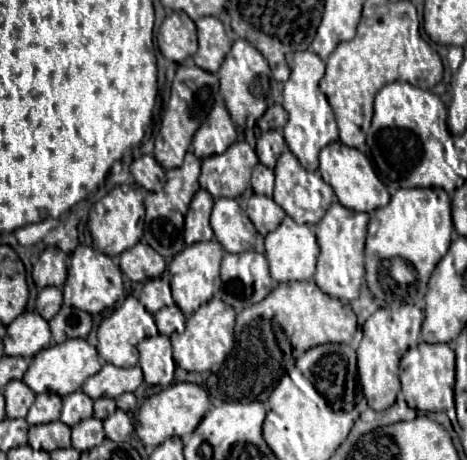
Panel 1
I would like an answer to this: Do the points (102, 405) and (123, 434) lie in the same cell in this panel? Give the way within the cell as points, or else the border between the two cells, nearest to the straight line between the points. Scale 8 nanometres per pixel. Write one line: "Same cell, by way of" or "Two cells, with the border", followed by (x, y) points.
Two cells, with the border (103, 421), (104, 419), (107, 419), (109, 416), (112, 416), (118, 409)

